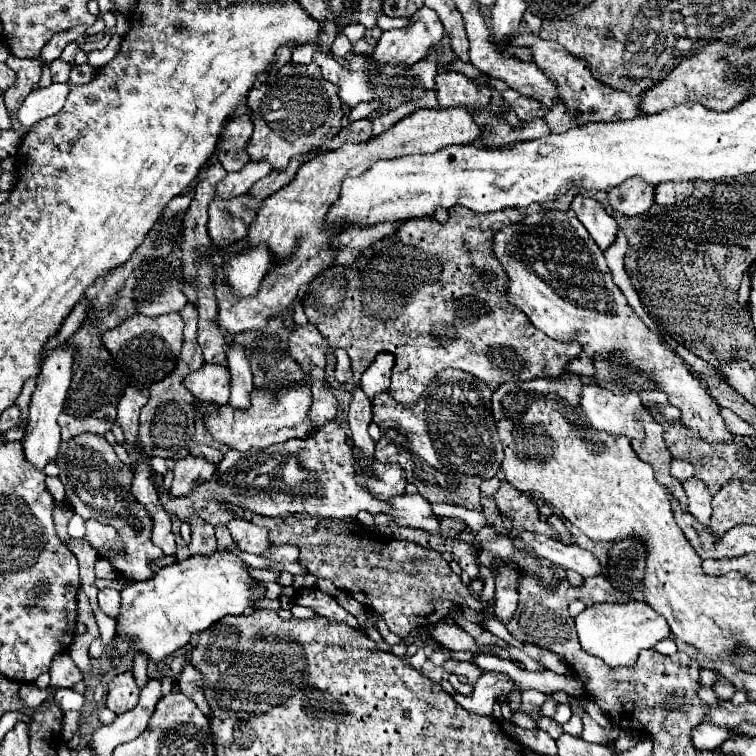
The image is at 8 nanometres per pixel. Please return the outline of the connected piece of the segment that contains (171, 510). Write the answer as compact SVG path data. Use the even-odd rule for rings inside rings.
M328 422L306 440L288 440L284 444L268 446L266 450L228 450L218 464L218 472L214 472L208 482L200 480L188 496L172 496L162 486L162 480L158 480L156 486L160 504L168 514L176 514L180 520L188 520L192 514L196 514L212 526L230 522L232 512L226 508L226 504L234 504L262 516L308 514L316 518L356 518L356 514L362 510L370 514L384 512L404 526L414 526L430 534L438 534L440 522L428 500L424 500L420 494L404 494L388 502L378 500L368 490L360 488L354 476L352 448L348 444L346 432L338 422ZM282 484L288 490L278 490Z

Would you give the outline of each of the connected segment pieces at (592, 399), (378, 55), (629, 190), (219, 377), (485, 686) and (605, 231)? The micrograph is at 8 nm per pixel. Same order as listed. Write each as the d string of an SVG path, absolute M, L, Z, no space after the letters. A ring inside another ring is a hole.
M592 384L592 386L582 388L582 408L584 408L590 424L596 430L608 432L610 436L626 436L628 440L642 440L644 438L644 426L634 418L638 408L642 408L638 394L616 396L616 394L608 392L608 390Z
M423 6L410 18L406 28L388 30L378 40L372 60L376 66L404 64L412 66L422 60L428 50L440 42L444 27L434 10Z
M630 178L608 192L608 204L612 206L612 210L632 218L648 212L648 208L654 204L652 196L652 184L644 184L640 178Z
M204 364L200 370L186 376L184 386L196 400L226 404L230 398L230 372L220 364Z
M484 672L480 676L480 680L474 684L472 692L468 696L458 694L448 680L442 682L442 688L452 694L452 698L468 712L472 714L480 714L480 716L490 716L492 714L492 706L496 702L496 696L500 694L508 694L514 684L510 678L506 678L504 674L498 672Z
M576 196L572 200L572 210L576 212L576 218L584 224L584 228L590 232L590 236L594 238L598 248L606 250L608 246L614 244L618 226L614 222L614 218L596 200Z

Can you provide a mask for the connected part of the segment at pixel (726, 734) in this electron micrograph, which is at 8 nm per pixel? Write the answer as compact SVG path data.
M700 724L692 732L692 742L700 750L714 750L720 744L724 744L724 740L730 740L732 736L742 736L742 734L738 730L732 732L730 728L722 728L714 724Z

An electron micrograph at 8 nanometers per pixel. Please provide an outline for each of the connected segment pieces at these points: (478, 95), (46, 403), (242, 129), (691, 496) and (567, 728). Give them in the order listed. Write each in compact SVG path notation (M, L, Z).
M442 70L436 76L436 96L440 108L462 106L468 110L478 110L490 104L490 90L486 86L478 86L464 74L448 70Z
M58 348L52 350L48 354L48 358L42 364L42 370L38 374L38 386L34 390L32 402L30 402L30 418L28 418L28 426L22 438L22 446L24 446L24 456L26 460L34 466L34 468L44 468L48 462L52 462L58 454L58 446L60 446L60 426L56 422L58 414L62 412L62 404L68 392L68 386L72 382L72 348Z
M248 114L236 116L224 126L218 144L218 160L226 172L240 170L248 162L246 144L250 136L252 136L252 122Z
M688 478L688 480L682 482L682 486L684 486L686 496L690 500L690 512L692 512L692 516L700 524L708 526L708 520L710 520L710 514L712 514L712 508L710 508L712 496L710 496L708 488L698 478Z
M572 714L572 718L570 718L562 728L564 728L564 732L570 734L570 736L580 736L580 734L582 734L582 720L580 720L580 716Z

